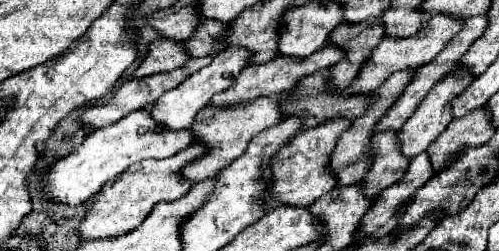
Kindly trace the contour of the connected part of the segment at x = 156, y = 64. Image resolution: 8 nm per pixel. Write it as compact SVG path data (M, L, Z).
M155 39L147 45L147 55L133 73L133 79L141 79L155 73L173 71L177 67L183 67L187 63L187 55L181 51L181 43L171 39Z

